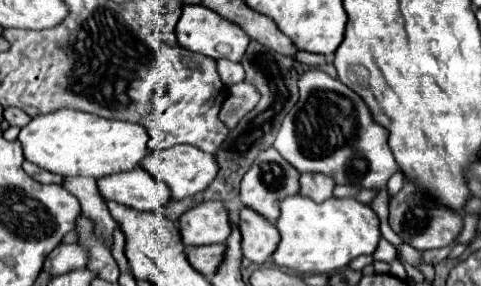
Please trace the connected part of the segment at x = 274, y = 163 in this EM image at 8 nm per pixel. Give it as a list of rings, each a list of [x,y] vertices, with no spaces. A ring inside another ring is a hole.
[[[267,148],[259,154],[259,158],[241,180],[241,202],[263,214],[267,220],[275,222],[279,218],[281,200],[299,192],[299,176],[301,174],[297,174],[297,170],[293,170],[293,166],[289,166],[289,162],[285,162],[285,158],[281,158],[275,148]]]

